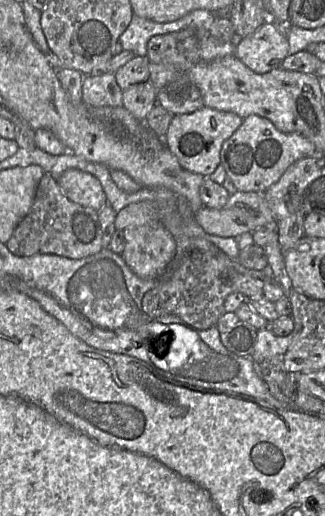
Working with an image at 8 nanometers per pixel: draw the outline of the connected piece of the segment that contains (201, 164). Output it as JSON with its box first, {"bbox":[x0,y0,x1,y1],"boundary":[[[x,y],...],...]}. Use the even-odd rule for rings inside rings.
{"bbox":[163,106,243,177],"boundary":[[[204,106],[189,114],[174,115],[163,139],[184,169],[208,177],[220,164],[224,141],[231,137],[242,122],[243,118],[233,112]]]}

